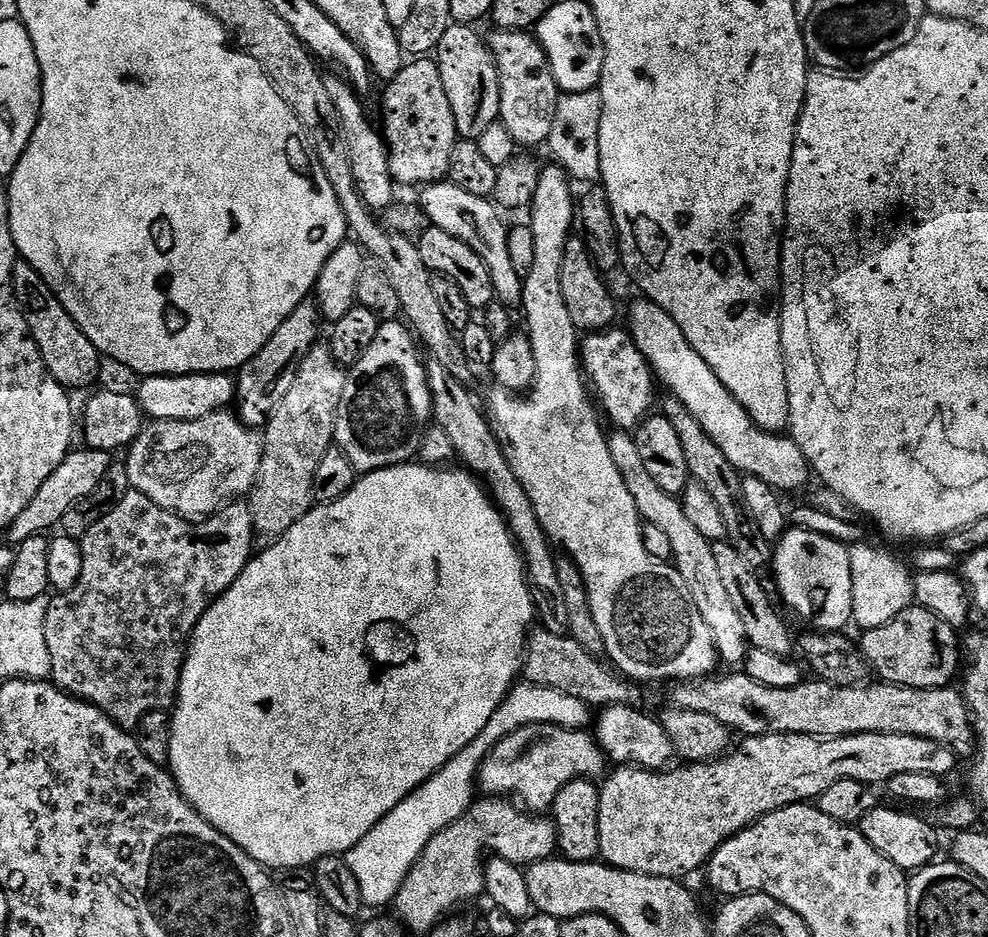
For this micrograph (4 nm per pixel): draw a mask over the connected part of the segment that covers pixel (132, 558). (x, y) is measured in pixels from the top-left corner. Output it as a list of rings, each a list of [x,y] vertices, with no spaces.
[[[130,490],[80,540],[82,578],[78,578],[78,586],[49,599],[46,646],[52,659],[51,683],[101,708],[116,724],[129,730],[135,729],[146,714],[171,709],[180,691],[180,675],[193,630],[202,614],[242,574],[254,555],[252,543],[257,540],[247,503],[226,504],[219,512],[193,522],[150,502],[146,494]]]

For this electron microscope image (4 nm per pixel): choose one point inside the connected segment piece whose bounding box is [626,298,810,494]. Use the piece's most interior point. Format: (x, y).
(775, 458)

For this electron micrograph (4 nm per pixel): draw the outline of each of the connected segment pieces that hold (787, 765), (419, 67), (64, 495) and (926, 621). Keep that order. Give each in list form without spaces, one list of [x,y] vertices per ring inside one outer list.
[[[771,732],[765,736],[750,736],[743,741],[744,752],[729,751],[720,757],[719,760],[710,760],[706,764],[691,764],[680,766],[684,768],[669,767],[667,770],[653,770],[651,768],[638,768],[635,766],[620,766],[609,771],[606,779],[599,785],[600,805],[598,806],[598,842],[600,843],[599,859],[605,864],[611,864],[614,868],[621,868],[627,872],[637,872],[647,876],[657,876],[658,878],[670,878],[671,880],[683,881],[684,876],[691,872],[696,872],[707,865],[708,860],[722,846],[724,840],[729,840],[734,834],[738,834],[744,828],[750,827],[756,821],[761,820],[766,814],[774,810],[782,810],[791,804],[802,804],[815,801],[834,782],[843,780],[857,780],[863,784],[873,786],[887,785],[894,774],[930,774],[941,778],[948,778],[948,775],[956,768],[958,757],[954,749],[949,744],[934,742],[930,738],[920,738],[914,734],[882,734],[881,732],[867,732],[866,734],[850,734],[849,736],[807,736],[806,734],[786,734],[785,732]]]
[[[409,59],[385,88],[382,135],[388,142],[390,170],[397,185],[441,183],[450,170],[450,156],[458,137],[454,110],[450,110],[450,98],[446,98],[435,59]]]
[[[87,446],[77,447],[69,452],[66,458],[62,458],[62,466],[58,466],[58,470],[54,470],[54,474],[50,474],[50,478],[42,482],[42,487],[39,488],[38,494],[34,494],[34,499],[27,504],[26,510],[22,510],[22,514],[18,514],[18,518],[14,518],[14,522],[10,522],[10,526],[3,529],[3,543],[15,546],[26,542],[26,538],[31,536],[51,533],[59,525],[66,510],[70,510],[70,506],[82,502],[82,498],[89,496],[98,487],[102,474],[106,474],[106,470],[110,470],[113,463],[114,456],[111,452],[94,450]]]
[[[909,606],[906,610],[902,610],[902,614],[898,614],[894,618],[890,618],[890,622],[886,622],[886,626],[878,626],[877,628],[869,628],[863,633],[864,637],[859,637],[858,647],[864,654],[865,661],[873,673],[877,672],[879,679],[885,684],[897,684],[903,688],[946,688],[953,683],[952,679],[957,679],[958,669],[962,664],[962,640],[958,635],[957,629],[951,628],[946,622],[942,622],[942,618],[938,618],[938,614],[934,614],[930,610],[919,606]]]

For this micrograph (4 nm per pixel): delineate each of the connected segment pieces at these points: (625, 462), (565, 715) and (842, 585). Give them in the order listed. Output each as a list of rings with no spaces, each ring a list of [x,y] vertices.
[[[613,431],[608,436],[608,445],[610,446],[610,458],[614,458],[614,466],[618,466],[618,474],[622,474],[622,482],[626,482],[626,490],[630,490],[630,498],[634,498],[634,506],[640,511],[641,521],[644,524],[658,526],[667,534],[670,547],[674,550],[671,563],[678,570],[678,574],[682,574],[682,582],[686,582],[686,587],[690,589],[690,598],[694,598],[694,606],[698,606],[698,612],[702,614],[702,620],[706,622],[706,626],[710,626],[710,634],[714,634],[714,646],[719,659],[723,663],[726,661],[730,664],[736,664],[732,666],[741,665],[750,646],[746,626],[742,626],[742,617],[738,614],[738,609],[733,605],[732,599],[728,597],[728,593],[723,586],[722,577],[718,571],[716,559],[714,559],[713,541],[702,538],[702,533],[686,518],[686,510],[682,510],[679,499],[666,494],[666,490],[662,490],[662,486],[657,486],[654,478],[650,478],[650,474],[642,462],[642,454],[638,454],[636,441],[627,431]]]
[[[527,682],[512,687],[498,710],[494,710],[494,718],[486,722],[486,730],[482,730],[482,734],[478,734],[470,746],[450,758],[450,762],[446,762],[446,766],[437,770],[425,784],[418,785],[405,800],[398,802],[398,806],[394,806],[386,818],[382,818],[346,853],[350,870],[354,870],[358,886],[362,886],[365,905],[369,909],[380,908],[383,904],[391,905],[402,882],[406,882],[406,874],[410,874],[430,838],[466,814],[468,807],[474,803],[472,791],[475,793],[478,788],[480,764],[498,741],[514,734],[514,730],[531,724],[560,724],[563,728],[584,730],[593,720],[594,712],[589,704],[570,694],[562,694],[562,690]]]
[[[795,526],[789,527],[788,531],[780,537],[778,543],[774,548],[774,572],[776,568],[776,584],[780,587],[780,596],[784,599],[783,607],[793,612],[796,616],[801,616],[806,623],[812,624],[813,629],[821,632],[840,632],[844,630],[847,624],[853,623],[852,618],[852,567],[850,566],[850,558],[852,557],[851,551],[845,545],[841,544],[839,540],[832,540],[829,536],[823,536],[822,534],[814,534],[810,530],[805,528],[798,528]]]

